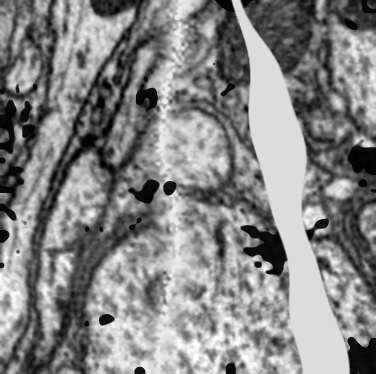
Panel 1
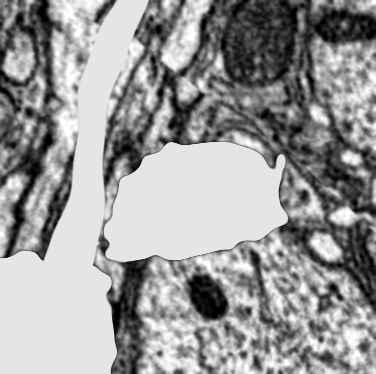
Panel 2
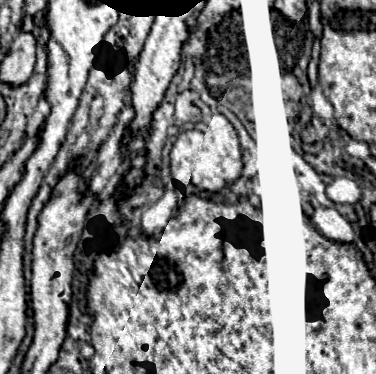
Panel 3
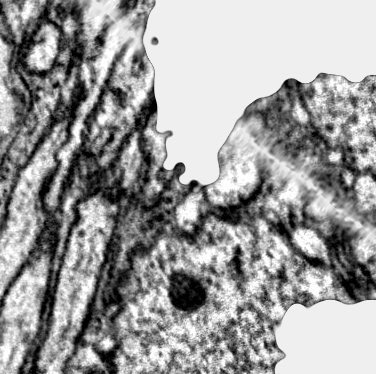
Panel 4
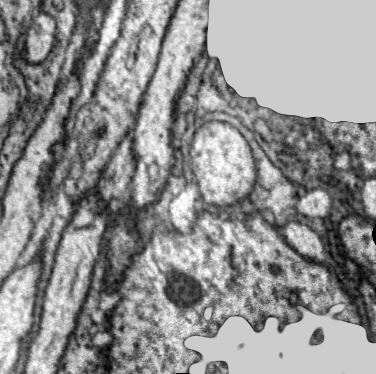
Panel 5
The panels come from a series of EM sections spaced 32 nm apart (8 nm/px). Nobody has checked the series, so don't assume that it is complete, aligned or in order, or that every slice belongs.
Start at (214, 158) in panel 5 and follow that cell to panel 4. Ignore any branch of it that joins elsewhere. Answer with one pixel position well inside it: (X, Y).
(229, 165)

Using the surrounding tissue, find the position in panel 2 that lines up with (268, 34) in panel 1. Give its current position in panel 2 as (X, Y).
(260, 40)

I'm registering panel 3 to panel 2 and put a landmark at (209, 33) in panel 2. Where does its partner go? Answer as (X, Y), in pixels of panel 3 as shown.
(187, 52)

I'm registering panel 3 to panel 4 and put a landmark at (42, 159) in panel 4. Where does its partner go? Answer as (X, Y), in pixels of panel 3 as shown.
(12, 166)

